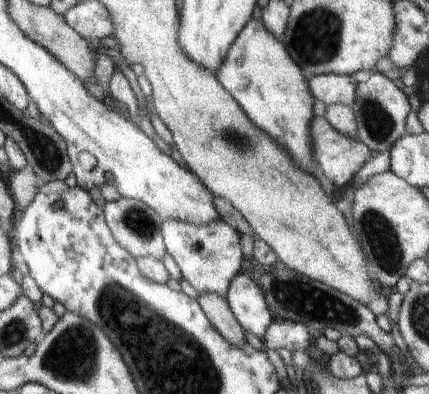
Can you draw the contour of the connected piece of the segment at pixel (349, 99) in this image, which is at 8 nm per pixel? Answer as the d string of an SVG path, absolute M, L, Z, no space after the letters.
M326 74L312 76L307 81L309 92L314 100L321 100L327 105L339 103L349 108L355 104L357 82L353 76Z

